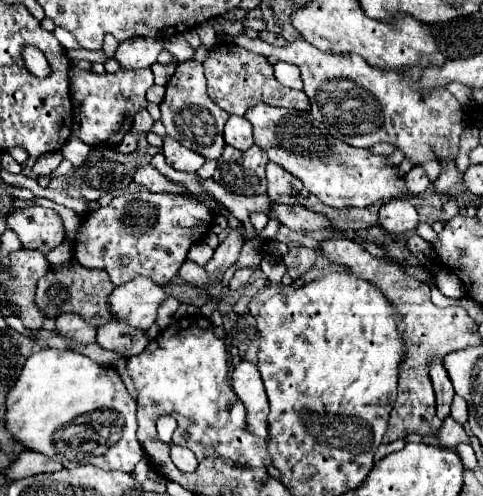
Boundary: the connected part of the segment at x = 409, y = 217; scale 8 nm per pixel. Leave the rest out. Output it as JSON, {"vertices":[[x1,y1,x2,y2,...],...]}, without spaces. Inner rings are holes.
{"vertices":[[404,198,390,200,380,208,380,226,392,234,410,232,418,226,418,212]]}

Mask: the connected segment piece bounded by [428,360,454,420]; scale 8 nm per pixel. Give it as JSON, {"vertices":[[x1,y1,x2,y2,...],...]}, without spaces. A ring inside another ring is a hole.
{"vertices":[[432,360,428,364,428,372,430,372,434,392,436,392,436,412,438,412,438,418,444,420,446,416,450,416,454,388,452,388,452,382,450,382,444,366,440,364,440,360]]}

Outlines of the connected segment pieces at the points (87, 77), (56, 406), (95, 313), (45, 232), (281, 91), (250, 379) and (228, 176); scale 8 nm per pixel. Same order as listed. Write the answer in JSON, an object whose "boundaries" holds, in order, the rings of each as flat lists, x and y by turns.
{"boundaries":[[[73,65,69,69,72,98,80,104,80,140,88,146,116,146,130,132,134,114,148,106,146,90,154,84,150,68,118,70,116,74,96,74]],[[42,348,26,360,18,382,6,396,6,428,16,442,24,444,32,452,46,454,64,468,92,464,102,470,132,472,144,458,142,446,136,438,136,400,128,394,118,372,100,366,74,350]],[[70,260,62,266,50,268,48,274,44,274,38,280,34,302,36,302,36,306,40,306,40,312,44,316,58,318,60,314,78,314,78,316,86,318,86,322,90,326,100,328,108,320,112,320,112,314,110,314,110,308,106,302,112,290,114,290,114,284,110,282,110,278,104,270,88,270,88,268,80,266,76,260]],[[40,206,18,208,6,214,6,228,18,236,22,248,40,250,42,254,48,254,66,240,60,214]],[[222,42,216,44,210,50,208,60,204,62,204,74,208,80,208,96,212,98,214,104,218,104,222,110,228,114,244,116,246,110,252,106,264,102,270,106,284,106,284,108,294,108,294,110,310,110,308,96,302,90,292,90,284,88,272,70,272,64,260,54,254,54,250,50,244,50,242,46,236,46,232,42]],[[240,362,232,370,232,390,246,406,246,426,248,432,266,438,268,436,268,398,262,386,262,378,258,366,252,362]],[[226,146,218,158,214,180,236,194,266,194,266,164,268,156,258,146,246,152]]]}

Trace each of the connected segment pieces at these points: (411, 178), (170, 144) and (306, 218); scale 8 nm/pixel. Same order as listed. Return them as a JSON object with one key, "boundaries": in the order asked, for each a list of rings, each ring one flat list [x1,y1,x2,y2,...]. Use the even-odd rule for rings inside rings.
{"boundaries":[[[414,166,406,176,404,182,408,186,408,190,412,190,412,194,424,194,426,188,430,186,430,180,426,176,426,172,422,170,422,166]],[[168,136,164,140,162,154,166,158,166,164,172,166,174,170,180,170,180,172,196,172,206,162,200,154,188,150,184,146,180,146,176,140,172,140]],[[272,204,272,212,268,218,276,218,282,226,296,230,296,232,314,232,314,230,334,230,332,222,308,208,302,206,286,206,286,204]]]}

